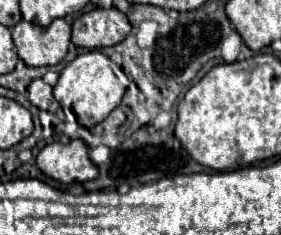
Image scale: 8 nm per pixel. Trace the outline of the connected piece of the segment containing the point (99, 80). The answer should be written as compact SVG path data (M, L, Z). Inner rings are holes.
M87 51L77 55L61 71L57 85L53 87L55 99L61 107L71 109L83 127L93 127L101 123L119 103L121 103L130 81L123 70L101 51Z

